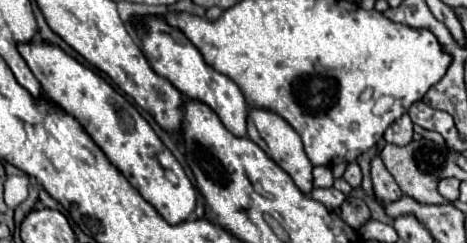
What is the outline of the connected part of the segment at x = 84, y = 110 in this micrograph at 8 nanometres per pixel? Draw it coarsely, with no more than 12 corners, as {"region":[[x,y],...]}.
{"region":[[49,41],[17,43],[45,95],[177,225],[185,169],[111,83]]}

